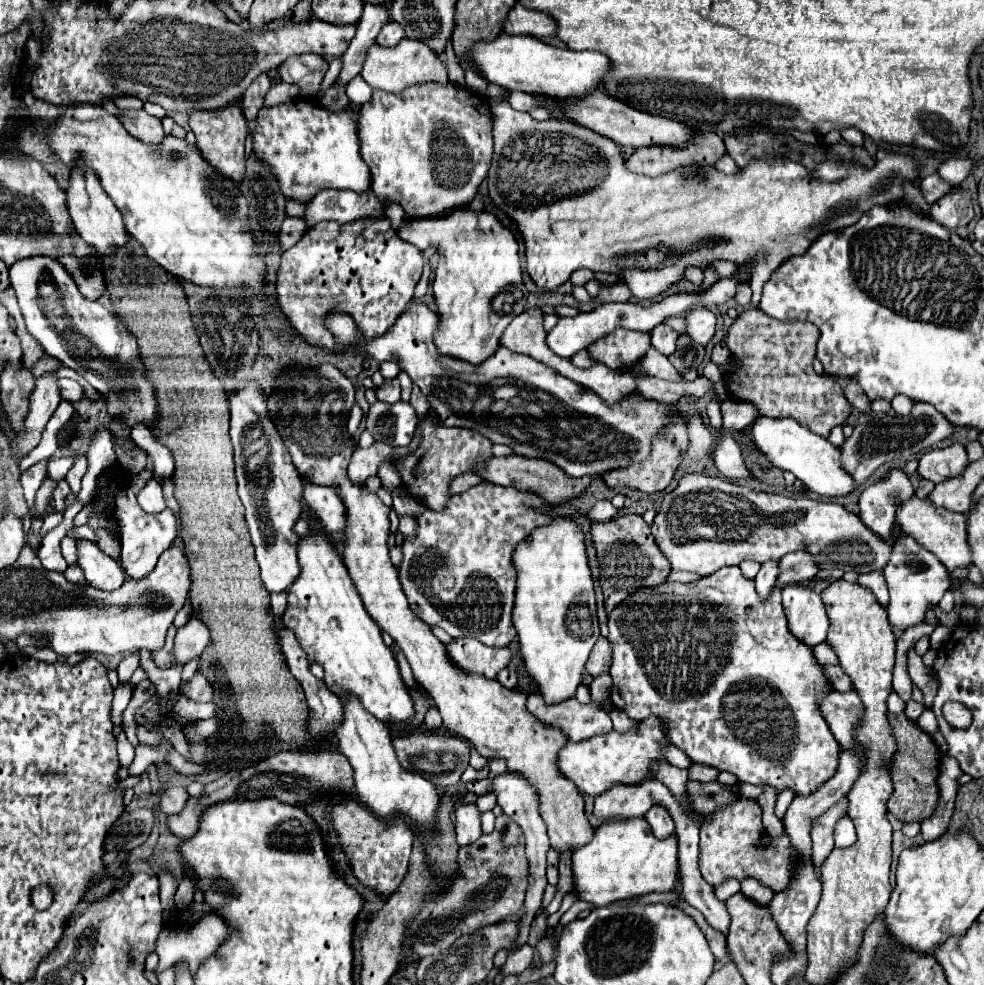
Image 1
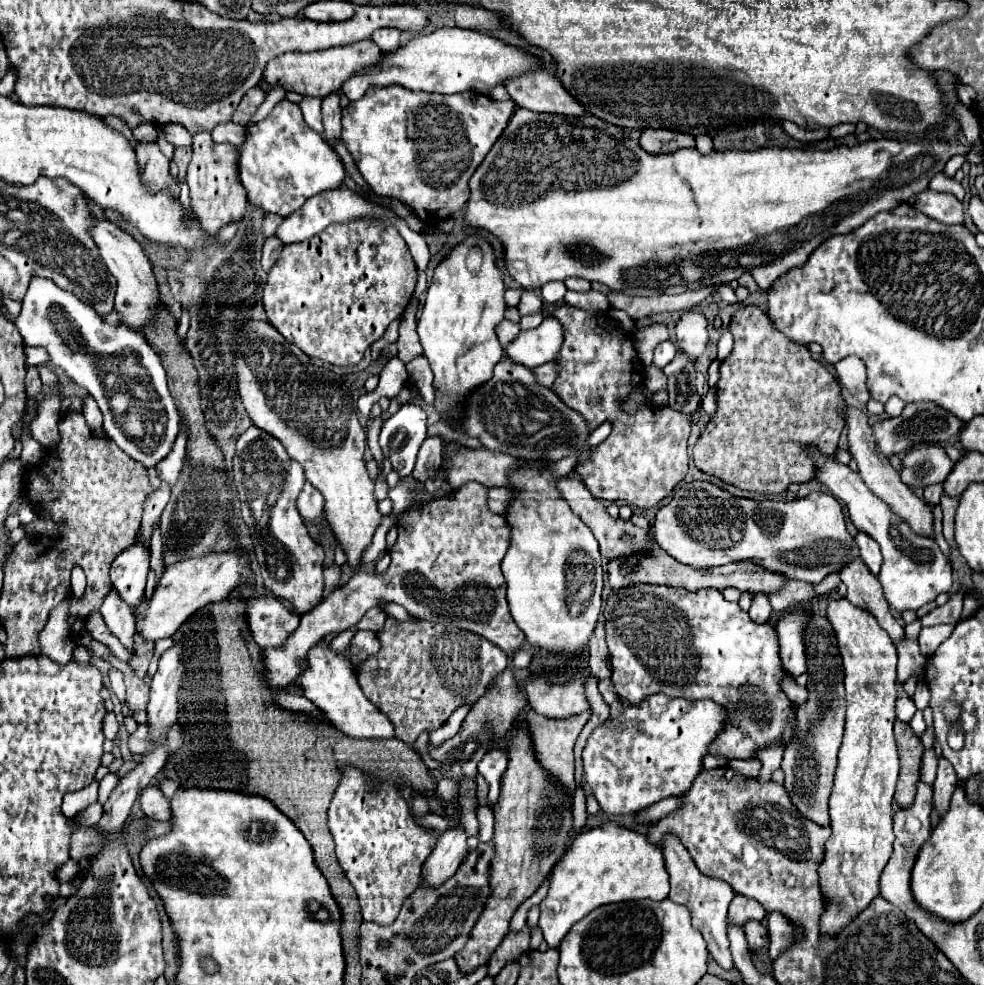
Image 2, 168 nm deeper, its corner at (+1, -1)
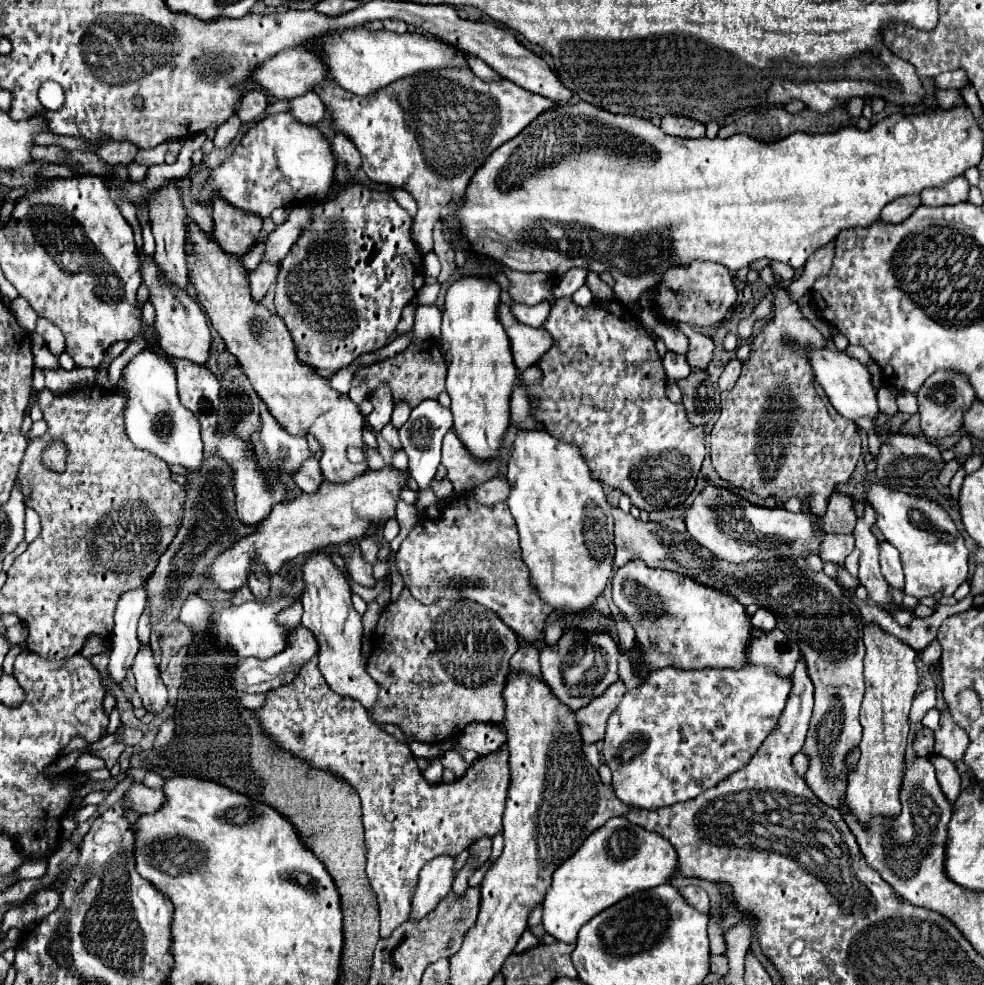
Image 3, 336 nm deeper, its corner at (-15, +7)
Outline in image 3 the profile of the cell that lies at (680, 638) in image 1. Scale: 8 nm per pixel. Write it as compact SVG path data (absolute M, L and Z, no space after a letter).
M628 561L612 579L612 599L636 631L640 663L646 671L674 665L678 669L746 665L746 647L752 633L750 617L736 599L704 587L674 571L652 569L644 561Z

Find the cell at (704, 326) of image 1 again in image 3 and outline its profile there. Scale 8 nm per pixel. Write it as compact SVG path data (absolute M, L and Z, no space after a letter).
M698 335L698 337L688 337L688 341L690 341L690 345L688 345L686 361L688 361L690 369L692 371L706 371L712 361L712 353L714 353L712 339L706 335Z

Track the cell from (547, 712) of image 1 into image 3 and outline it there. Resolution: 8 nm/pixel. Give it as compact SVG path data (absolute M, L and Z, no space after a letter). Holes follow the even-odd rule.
M566 629L554 647L548 645L540 647L542 679L550 685L552 693L562 703L566 703L572 711L576 711L588 705L592 699L600 697L600 693L604 693L604 689L608 689L618 679L618 655L620 647L610 633L602 631L586 633L580 629ZM572 647L584 647L584 653L578 659L574 655L568 657Z

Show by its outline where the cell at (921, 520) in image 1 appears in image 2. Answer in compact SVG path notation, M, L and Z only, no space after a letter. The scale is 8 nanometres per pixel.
M846 407L846 425L848 425L850 453L854 455L854 459L858 463L858 473L862 475L864 483L868 485L868 489L876 497L880 497L900 519L904 519L904 523L910 525L916 535L936 539L936 533L934 533L934 505L930 505L924 499L916 497L912 493L912 489L908 489L908 485L904 485L900 481L900 475L894 471L894 467L890 465L890 461L876 447L874 437L872 437L872 431L870 431L870 425L868 425L868 417L860 409Z

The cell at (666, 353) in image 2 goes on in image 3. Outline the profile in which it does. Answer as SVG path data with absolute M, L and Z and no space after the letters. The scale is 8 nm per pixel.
M666 353L666 357L662 359L662 365L664 365L666 377L668 377L670 381L680 381L680 379L684 379L684 377L690 375L690 367L688 367L684 355Z

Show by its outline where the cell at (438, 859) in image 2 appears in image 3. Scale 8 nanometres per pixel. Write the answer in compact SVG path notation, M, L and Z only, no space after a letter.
M448 855L436 857L428 865L424 865L418 877L418 885L412 893L410 921L418 921L426 917L450 893L454 881L452 867L454 867L454 859Z

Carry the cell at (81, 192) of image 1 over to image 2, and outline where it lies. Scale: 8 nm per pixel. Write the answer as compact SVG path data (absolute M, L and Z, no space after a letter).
M94 219L94 225L90 229L92 239L96 239L96 245L100 249L100 255L110 269L110 273L118 281L118 291L116 291L116 309L120 313L120 321L126 323L132 329L142 329L154 315L154 309L160 301L158 295L158 283L152 273L152 265L148 257L144 255L140 243L132 239L126 231L122 231L114 221L110 219Z

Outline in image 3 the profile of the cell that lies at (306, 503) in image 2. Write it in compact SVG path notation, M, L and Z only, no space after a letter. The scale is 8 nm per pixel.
M310 457L308 461L304 461L304 465L300 465L300 469L294 473L294 483L304 491L304 493L316 493L320 483L322 483L322 473L320 473L320 465L318 459Z

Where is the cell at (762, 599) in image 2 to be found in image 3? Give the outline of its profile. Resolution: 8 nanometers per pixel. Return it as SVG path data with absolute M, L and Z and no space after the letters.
M758 609L754 615L752 615L752 629L760 629L760 631L772 631L776 627L776 617L768 611L768 609Z

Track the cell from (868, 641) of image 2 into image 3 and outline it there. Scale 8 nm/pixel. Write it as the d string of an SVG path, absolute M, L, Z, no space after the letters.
M876 625L864 629L864 677L866 693L860 709L860 721L864 727L860 741L860 761L852 777L848 779L846 805L858 817L868 821L874 815L896 817L900 813L900 783L904 775L904 749L908 739L908 713L912 707L914 691L918 687L916 673L916 651L904 645L898 637L884 633Z

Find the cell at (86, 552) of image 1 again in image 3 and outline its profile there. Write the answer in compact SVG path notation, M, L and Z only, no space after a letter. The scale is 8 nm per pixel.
M140 647L132 673L136 677L136 691L142 699L142 707L148 713L160 715L168 705L168 689L160 679L150 647Z

